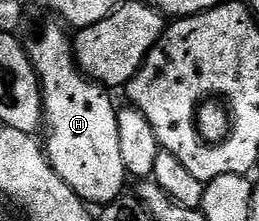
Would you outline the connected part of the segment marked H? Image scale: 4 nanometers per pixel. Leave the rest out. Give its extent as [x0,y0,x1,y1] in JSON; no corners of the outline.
[28,21,128,205]

